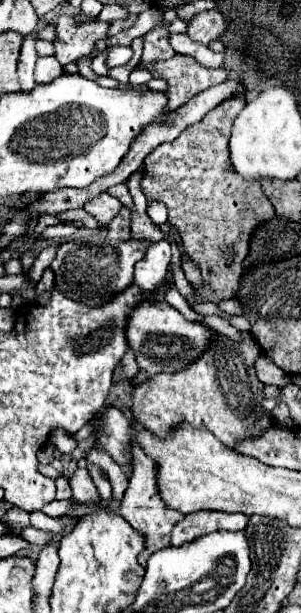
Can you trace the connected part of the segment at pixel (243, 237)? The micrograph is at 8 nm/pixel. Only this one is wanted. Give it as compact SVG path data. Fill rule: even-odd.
M237 95L233 99L223 101L217 105L213 111L209 111L199 123L189 125L175 141L171 143L161 143L155 151L151 151L145 157L145 169L143 169L143 179L141 179L141 189L147 197L147 203L159 201L165 203L169 219L167 223L177 229L185 257L195 263L201 271L203 285L201 289L195 289L195 301L209 301L219 305L225 299L233 299L239 291L239 277L241 277L241 263L249 253L249 241L253 231L275 217L275 211L267 197L261 191L259 183L249 183L233 171L233 165L229 163L229 135L231 135L231 125L239 111L245 107L243 95Z

